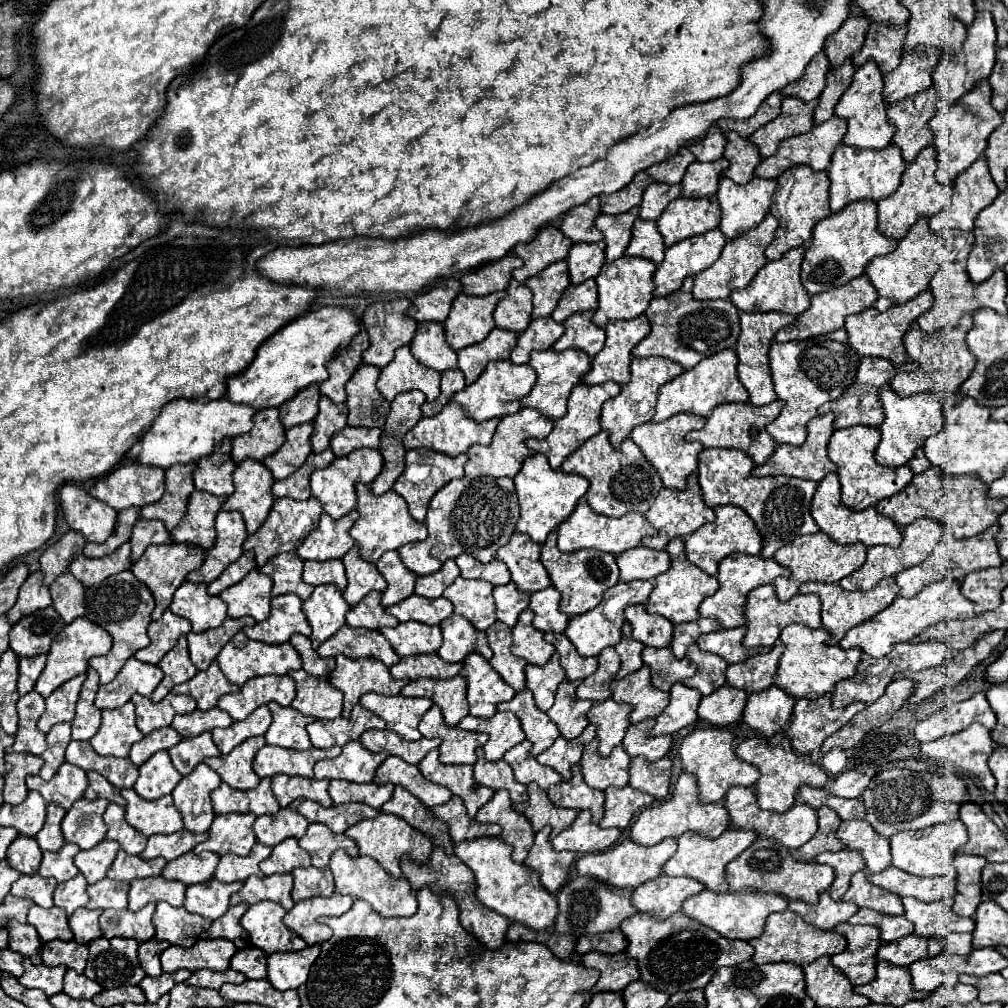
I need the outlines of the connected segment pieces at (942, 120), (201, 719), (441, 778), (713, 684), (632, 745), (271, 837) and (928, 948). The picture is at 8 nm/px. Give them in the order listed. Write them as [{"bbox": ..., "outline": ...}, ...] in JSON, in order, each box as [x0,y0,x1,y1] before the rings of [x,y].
[{"bbox":[930,81,1002,185],"outline":[[[980,81],[980,85],[976,85],[972,93],[966,93],[960,101],[956,101],[956,105],[949,106],[943,99],[937,101],[936,113],[930,119],[930,131],[934,135],[934,145],[938,153],[936,155],[936,161],[938,161],[936,181],[938,183],[952,185],[954,179],[966,167],[970,167],[976,159],[982,157],[990,133],[1002,125],[1002,115],[992,107],[990,99],[992,99],[992,93],[990,93],[988,81]]]},{"bbox":[172,707,232,737],"outline":[[[214,707],[210,711],[192,711],[184,715],[176,715],[172,721],[172,727],[182,735],[182,737],[194,737],[204,731],[212,731],[216,727],[230,727],[232,719],[226,711]]]},{"bbox":[420,751,492,817],"outline":[[[430,751],[420,763],[420,773],[426,781],[432,781],[436,785],[448,787],[452,795],[458,795],[468,811],[468,817],[476,817],[478,809],[488,803],[492,797],[492,789],[476,785],[472,779],[472,765],[442,765],[438,761],[438,751]]]},{"bbox":[684,645,728,695],"outline":[[[690,645],[686,657],[696,663],[696,675],[688,681],[684,681],[684,685],[698,689],[702,695],[710,695],[714,693],[718,687],[722,687],[726,683],[726,667],[728,663],[722,661],[722,657],[714,655],[714,653],[706,653],[700,651],[698,645]]]},{"bbox":[622,719,670,761],"outline":[[[644,719],[628,727],[622,747],[630,757],[644,757],[648,761],[656,761],[668,753],[670,737],[650,737],[648,729],[652,729],[652,725],[654,719]]]},{"bbox":[254,799,308,847],"outline":[[[297,799],[294,803],[290,803],[288,807],[274,813],[274,815],[256,817],[254,833],[256,833],[258,841],[264,843],[264,845],[274,847],[274,845],[278,845],[280,841],[284,841],[288,837],[294,837],[294,839],[304,837],[304,833],[308,829],[308,821],[296,811],[296,807],[302,801],[304,800]]]},{"bbox":[876,935,942,967],"outline":[[[908,935],[898,941],[884,943],[876,953],[876,961],[888,961],[890,965],[908,967],[914,961],[938,955],[940,947],[942,947],[940,939],[926,939],[926,937],[918,937],[918,935]]]}]

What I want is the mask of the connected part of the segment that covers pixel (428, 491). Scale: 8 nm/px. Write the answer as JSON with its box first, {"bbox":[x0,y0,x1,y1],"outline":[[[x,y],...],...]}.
{"bbox":[394,449,468,521],"outline":[[[416,449],[406,451],[405,468],[400,479],[394,483],[394,491],[406,499],[408,503],[408,513],[416,521],[424,521],[428,503],[432,499],[432,493],[436,493],[442,485],[446,485],[452,479],[464,477],[464,463],[468,461],[466,455],[456,455],[456,457],[446,457],[442,453],[430,451],[430,449]]]}

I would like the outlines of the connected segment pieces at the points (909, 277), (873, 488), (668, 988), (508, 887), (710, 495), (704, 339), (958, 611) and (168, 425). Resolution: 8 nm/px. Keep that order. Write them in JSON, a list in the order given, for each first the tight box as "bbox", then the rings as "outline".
[{"bbox":[866,219,974,313],"outline":[[[928,219],[916,221],[916,225],[910,227],[908,235],[898,243],[898,247],[890,255],[876,257],[866,267],[866,275],[878,291],[878,301],[874,303],[874,309],[884,313],[894,305],[906,303],[912,297],[920,295],[922,291],[928,291],[928,283],[932,275],[940,269],[940,265],[952,261],[966,265],[972,243],[974,243],[974,233],[960,233],[952,229],[946,229],[944,233],[932,233],[928,227]]]},{"bbox":[828,425,914,511],"outline":[[[864,425],[834,431],[834,435],[830,437],[828,457],[838,467],[838,477],[842,485],[842,503],[852,511],[864,511],[866,507],[876,505],[878,501],[896,495],[914,477],[908,465],[898,467],[898,469],[888,469],[888,467],[878,465],[874,461],[874,451],[878,443],[880,443],[880,431],[876,427],[864,427]]]},{"bbox":[620,911,754,995],"outline":[[[680,911],[664,921],[656,921],[646,913],[636,913],[634,917],[628,917],[620,925],[620,929],[628,939],[626,955],[638,963],[640,979],[654,989],[666,991],[668,995],[674,995],[678,991],[704,989],[716,969],[738,965],[750,959],[754,953],[754,949],[746,941],[726,939],[714,929],[688,919]]]},{"bbox":[454,837,558,929],"outline":[[[482,837],[474,841],[462,841],[454,845],[454,855],[468,865],[468,869],[474,873],[476,883],[476,897],[496,913],[504,915],[510,923],[524,923],[530,929],[552,929],[554,919],[558,913],[556,897],[548,893],[534,871],[526,869],[522,863],[514,863],[510,857],[512,849],[504,841]]]},{"bbox":[698,449,818,559],"outline":[[[704,449],[698,455],[698,481],[704,493],[708,507],[718,505],[736,505],[744,509],[756,523],[764,545],[760,557],[770,559],[774,553],[784,547],[792,537],[818,533],[818,525],[812,521],[810,503],[816,493],[816,483],[808,479],[794,477],[754,477],[750,473],[752,461],[738,449]]]},{"bbox":[632,277,740,371],"outline":[[[692,277],[684,279],[682,287],[666,297],[654,297],[646,309],[650,333],[632,349],[634,357],[666,357],[680,363],[686,371],[696,367],[702,359],[712,357],[724,349],[734,349],[740,333],[738,309],[728,299],[696,301],[692,299]]]},{"bbox":[840,579,978,659],"outline":[[[954,579],[936,581],[928,587],[924,587],[920,593],[916,593],[910,599],[896,597],[896,601],[890,607],[886,607],[884,611],[880,611],[874,619],[868,619],[864,625],[858,625],[850,633],[846,633],[844,639],[840,641],[840,647],[842,649],[860,647],[866,655],[870,655],[874,659],[882,659],[890,653],[892,645],[920,635],[930,625],[934,625],[938,621],[946,621],[946,619],[970,619],[976,615],[976,611],[978,611],[976,605],[960,593],[958,581],[954,581]]]},{"bbox":[138,399,256,469],"outline":[[[174,399],[162,407],[160,417],[142,437],[142,451],[138,461],[162,469],[198,461],[220,447],[220,439],[248,433],[248,429],[252,429],[254,415],[256,409],[248,409],[248,405],[232,405],[228,399],[212,399],[204,403],[194,399]]]}]

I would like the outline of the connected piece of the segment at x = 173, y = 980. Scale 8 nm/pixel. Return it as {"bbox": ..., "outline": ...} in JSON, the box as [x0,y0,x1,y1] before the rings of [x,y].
{"bbox":[140,971,192,1003],"outline":[[[174,971],[174,973],[162,973],[160,977],[144,977],[140,981],[140,989],[144,991],[150,1003],[156,1003],[160,995],[168,993],[176,983],[186,981],[190,975],[192,975],[190,971]]]}

